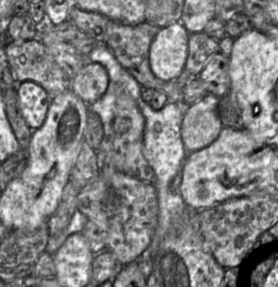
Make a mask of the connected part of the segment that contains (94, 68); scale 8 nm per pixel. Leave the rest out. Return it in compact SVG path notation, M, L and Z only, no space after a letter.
M88 61L71 79L71 89L88 105L101 97L109 84L106 68L100 63Z

